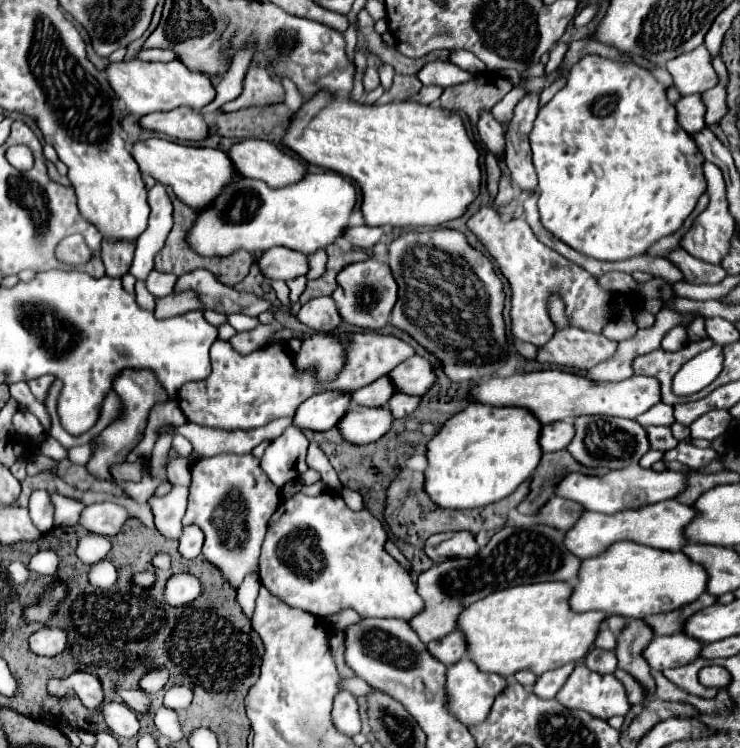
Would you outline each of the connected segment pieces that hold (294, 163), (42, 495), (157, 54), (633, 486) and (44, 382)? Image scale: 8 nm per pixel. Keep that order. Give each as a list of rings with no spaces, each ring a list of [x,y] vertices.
[[[264,139],[240,141],[228,155],[244,177],[260,179],[270,187],[286,187],[306,175],[306,165],[300,157]]]
[[[40,489],[40,491],[34,491],[32,497],[30,497],[30,517],[34,521],[34,525],[42,531],[42,533],[48,533],[52,527],[54,527],[54,505],[50,501],[50,493]]]
[[[146,49],[138,53],[140,61],[172,61],[176,59],[176,55],[168,49]]]
[[[630,465],[618,471],[608,471],[604,477],[586,477],[586,475],[568,475],[558,487],[558,497],[568,497],[580,505],[584,505],[588,511],[600,511],[600,513],[618,513],[626,509],[640,509],[644,505],[652,505],[658,501],[674,499],[686,489],[686,477],[682,473],[674,471],[654,471],[654,469],[642,469],[640,465]]]
[[[46,375],[46,377],[40,377],[40,379],[30,379],[30,381],[26,381],[26,383],[28,383],[30,391],[36,395],[36,399],[38,399],[38,401],[44,401],[46,391],[48,391],[48,385],[50,385],[52,381],[54,381],[54,377],[52,377],[52,375]]]

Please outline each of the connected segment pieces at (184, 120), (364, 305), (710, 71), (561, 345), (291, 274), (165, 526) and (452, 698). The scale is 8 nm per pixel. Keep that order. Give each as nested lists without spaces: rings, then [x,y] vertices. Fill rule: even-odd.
[[[192,107],[148,113],[144,117],[138,117],[138,123],[148,131],[158,131],[182,141],[202,141],[208,135],[208,127],[202,115]]]
[[[362,261],[362,263],[352,263],[340,271],[338,287],[332,293],[332,299],[336,301],[340,315],[348,325],[380,331],[390,319],[392,307],[396,303],[396,291],[398,285],[388,265],[376,261]]]
[[[698,45],[696,49],[674,57],[668,61],[666,69],[674,77],[676,89],[682,95],[704,93],[706,89],[718,85],[718,73],[712,67],[712,55],[704,45]]]
[[[566,327],[560,329],[552,337],[552,341],[538,347],[534,361],[588,371],[596,367],[600,361],[612,357],[612,353],[616,353],[616,345],[616,341],[606,339],[604,335]]]
[[[272,247],[264,251],[264,255],[256,261],[260,271],[268,279],[296,279],[300,275],[308,273],[308,255],[302,251],[292,251],[286,247]]]
[[[172,485],[172,491],[168,495],[150,497],[150,501],[148,501],[152,507],[152,513],[154,513],[156,529],[168,539],[178,539],[182,533],[186,497],[188,497],[188,487]]]
[[[470,657],[460,659],[452,667],[448,667],[448,679],[446,679],[446,689],[448,689],[448,707],[464,725],[476,725],[484,721],[492,709],[492,703],[500,691],[504,691],[508,685],[508,679],[498,677],[496,673],[484,673],[476,667]]]

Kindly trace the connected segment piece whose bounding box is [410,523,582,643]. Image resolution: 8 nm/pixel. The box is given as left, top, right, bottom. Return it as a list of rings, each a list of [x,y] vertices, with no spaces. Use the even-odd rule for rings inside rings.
[[[540,523],[530,527],[506,525],[492,535],[488,545],[482,547],[476,557],[446,559],[420,573],[418,593],[424,599],[426,607],[424,613],[416,615],[416,619],[410,621],[410,625],[416,629],[418,637],[424,643],[440,639],[456,629],[456,619],[468,605],[484,599],[494,591],[540,581],[566,581],[570,585],[576,585],[580,563],[582,559],[564,547],[564,531]]]

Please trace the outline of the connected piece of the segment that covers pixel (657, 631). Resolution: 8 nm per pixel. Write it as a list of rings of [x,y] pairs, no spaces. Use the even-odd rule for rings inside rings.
[[[704,593],[704,597],[700,597],[700,601],[694,601],[692,605],[686,605],[684,609],[676,609],[676,613],[664,613],[664,615],[656,615],[656,617],[646,617],[644,623],[648,627],[652,627],[654,635],[676,635],[682,633],[684,621],[688,617],[692,617],[694,613],[698,613],[700,609],[714,605],[716,599],[708,593]]]

